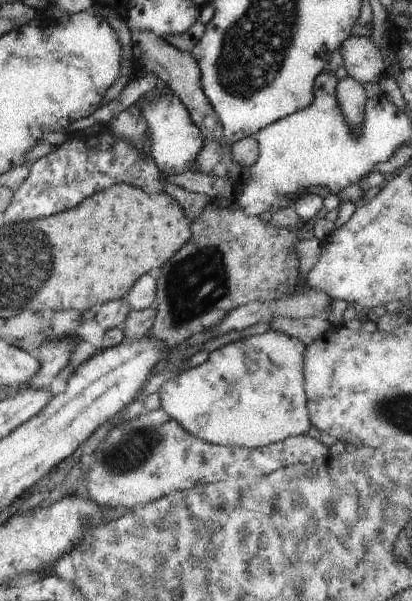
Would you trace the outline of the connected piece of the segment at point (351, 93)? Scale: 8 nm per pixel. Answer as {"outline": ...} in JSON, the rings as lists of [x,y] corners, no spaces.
{"outline":[[[348,75],[337,80],[335,90],[341,112],[346,117],[346,121],[352,129],[360,131],[365,118],[365,105],[369,98],[366,96],[364,86]]]}

